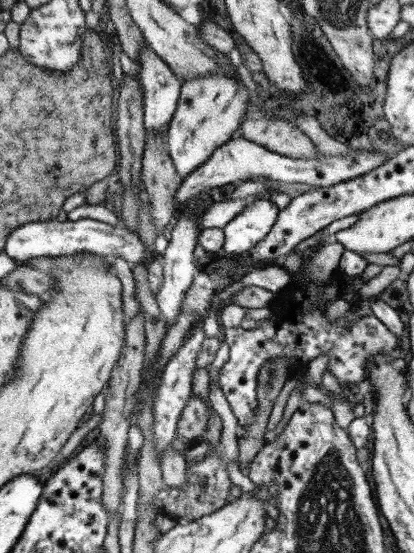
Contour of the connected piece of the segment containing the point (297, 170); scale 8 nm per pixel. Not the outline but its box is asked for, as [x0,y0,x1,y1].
[173,135,387,208]

